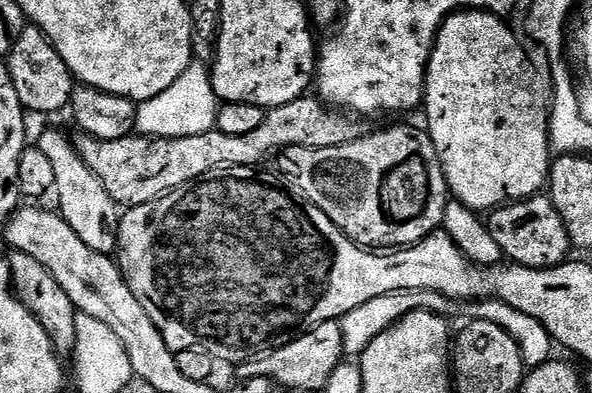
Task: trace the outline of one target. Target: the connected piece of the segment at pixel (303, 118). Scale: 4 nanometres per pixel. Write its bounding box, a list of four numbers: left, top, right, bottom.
[74,98,358,208]

